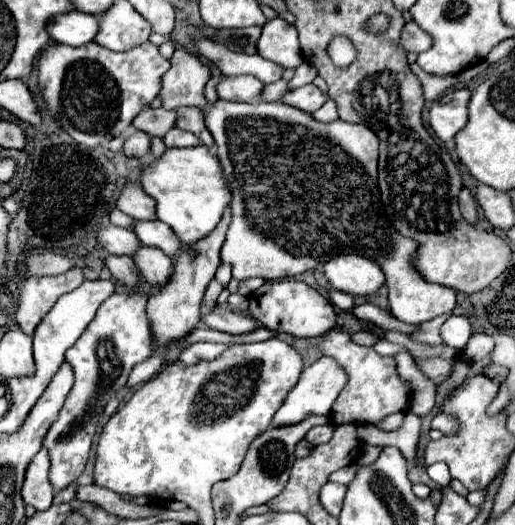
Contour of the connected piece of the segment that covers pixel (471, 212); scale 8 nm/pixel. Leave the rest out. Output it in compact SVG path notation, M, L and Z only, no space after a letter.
M462 189L460 195L458 195L458 203L460 203L460 211L464 215L464 219L468 219L470 223L476 223L478 219L478 205L476 205L476 199L474 195L470 193L470 189Z

